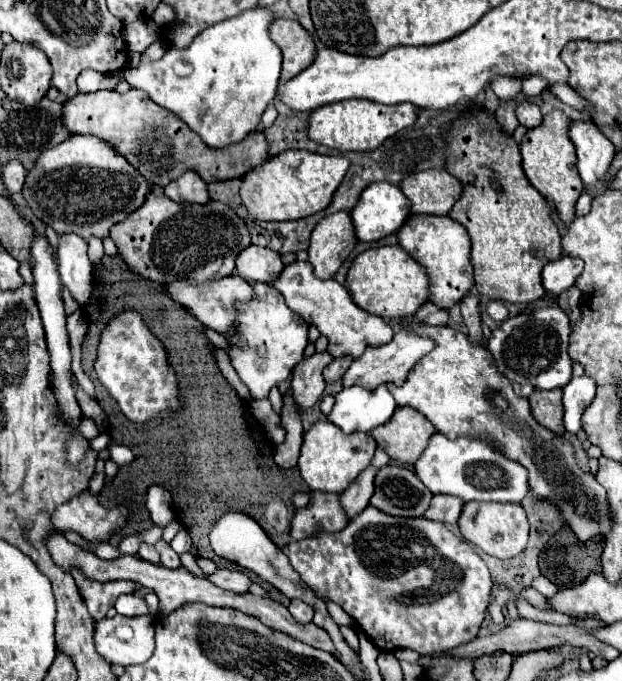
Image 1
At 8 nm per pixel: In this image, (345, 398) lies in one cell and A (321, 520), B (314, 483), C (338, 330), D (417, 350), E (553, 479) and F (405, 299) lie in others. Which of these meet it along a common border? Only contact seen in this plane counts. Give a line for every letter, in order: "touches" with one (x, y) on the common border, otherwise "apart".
A: apart
B: touches (345, 431)
C: apart
D: touches (364, 386)
E: touches (391, 394)
F: apart

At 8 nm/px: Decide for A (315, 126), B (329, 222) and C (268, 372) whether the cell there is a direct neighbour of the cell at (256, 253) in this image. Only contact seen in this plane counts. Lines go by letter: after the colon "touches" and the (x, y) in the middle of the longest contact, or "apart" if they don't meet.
A: apart
B: apart
C: touches (260, 281)

